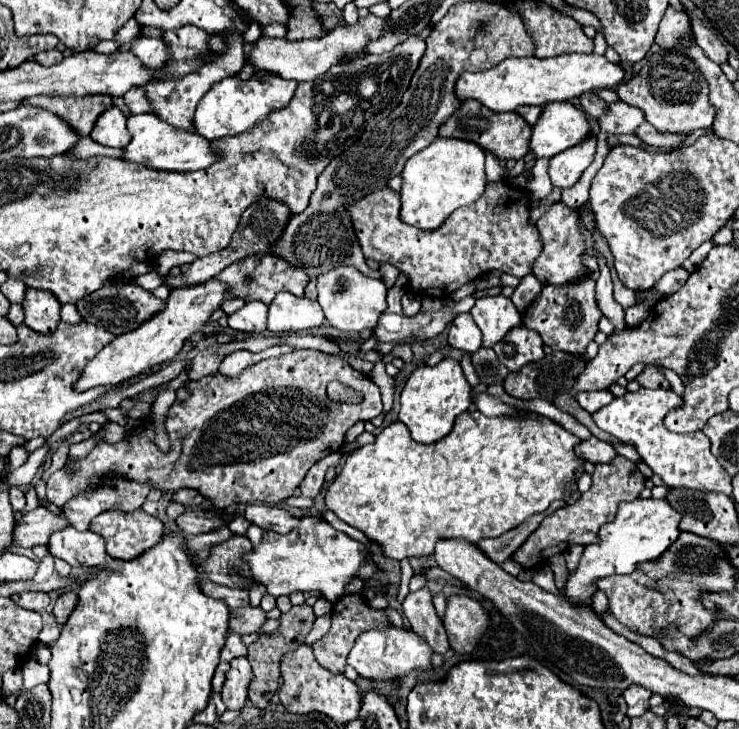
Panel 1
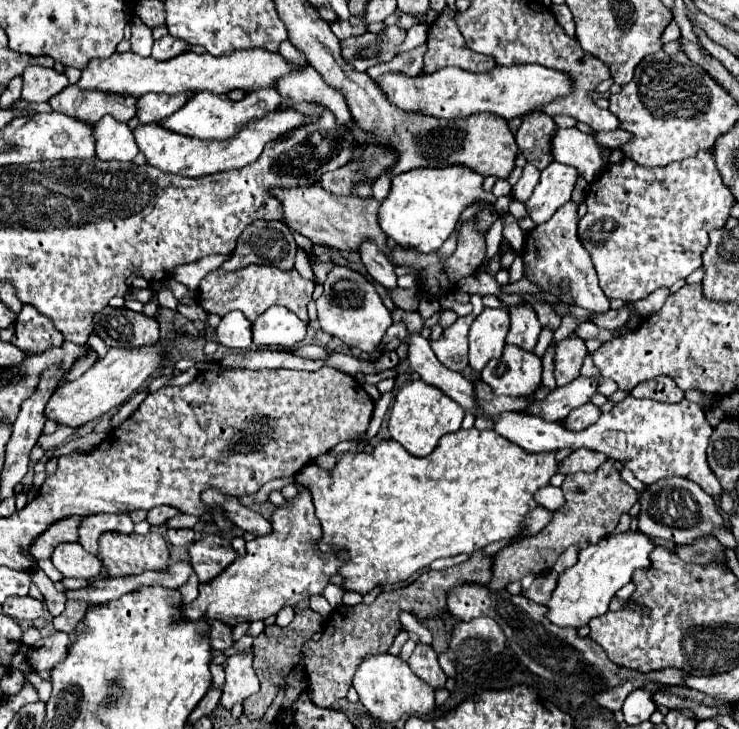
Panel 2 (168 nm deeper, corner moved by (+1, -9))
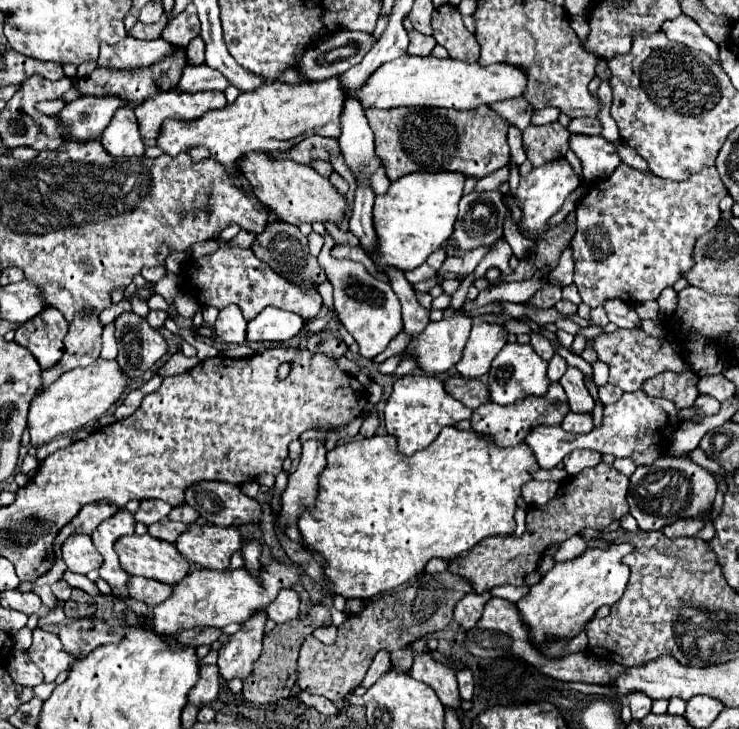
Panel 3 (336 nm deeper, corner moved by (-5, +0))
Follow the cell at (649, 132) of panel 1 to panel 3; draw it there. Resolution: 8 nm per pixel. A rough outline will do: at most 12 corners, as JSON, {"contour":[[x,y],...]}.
{"contour":[[575,118],[569,130],[575,134],[601,134],[597,118]]}

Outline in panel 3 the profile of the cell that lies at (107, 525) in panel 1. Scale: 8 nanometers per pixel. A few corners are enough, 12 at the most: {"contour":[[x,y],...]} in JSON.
{"contour":[[151,534],[121,536],[115,552],[133,576],[177,584],[189,562]]}

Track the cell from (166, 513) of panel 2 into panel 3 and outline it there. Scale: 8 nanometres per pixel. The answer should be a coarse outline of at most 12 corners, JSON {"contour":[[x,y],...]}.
{"contour":[[143,500],[135,520],[149,526],[167,518],[163,500]]}

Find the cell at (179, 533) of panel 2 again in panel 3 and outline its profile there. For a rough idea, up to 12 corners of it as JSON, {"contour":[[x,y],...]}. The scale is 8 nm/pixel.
{"contour":[[163,520],[149,526],[149,534],[177,542],[187,532],[187,524]]}

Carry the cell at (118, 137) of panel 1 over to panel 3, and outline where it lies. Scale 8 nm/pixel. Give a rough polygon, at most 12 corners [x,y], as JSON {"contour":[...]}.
{"contour":[[119,108],[101,136],[111,156],[143,156],[133,108]]}

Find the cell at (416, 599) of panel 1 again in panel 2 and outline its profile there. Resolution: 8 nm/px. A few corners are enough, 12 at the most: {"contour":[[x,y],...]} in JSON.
{"contour":[[417,645],[407,659],[413,673],[433,689],[445,687],[447,675],[433,647]]}

